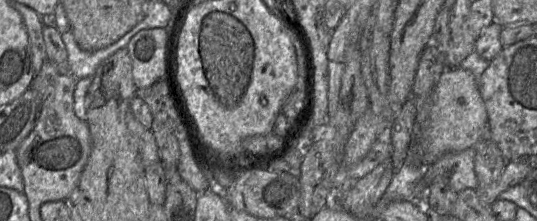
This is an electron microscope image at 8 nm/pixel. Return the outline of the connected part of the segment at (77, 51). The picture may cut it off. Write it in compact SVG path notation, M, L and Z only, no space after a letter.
M133 28L126 36L103 49L85 51L78 46L71 30L61 33L67 51L68 72L77 79L92 77L99 65L117 50L127 47L132 37Z

